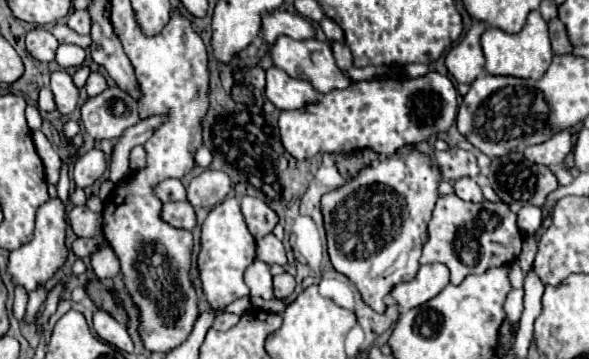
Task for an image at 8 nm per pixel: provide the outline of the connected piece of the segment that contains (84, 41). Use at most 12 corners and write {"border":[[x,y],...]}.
{"border":[[66,24],[52,28],[60,44],[78,44],[88,50],[90,36],[80,36]]}

